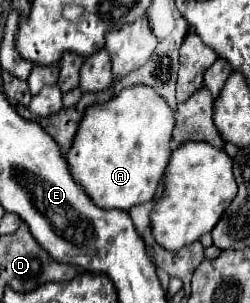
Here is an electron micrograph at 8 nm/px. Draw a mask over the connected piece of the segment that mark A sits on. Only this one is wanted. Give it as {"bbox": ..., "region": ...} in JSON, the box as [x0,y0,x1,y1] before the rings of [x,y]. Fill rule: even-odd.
{"bbox":[64,85,174,211],"region":[[[146,85],[122,89],[106,103],[90,105],[74,135],[70,151],[64,155],[74,181],[102,209],[128,211],[134,205],[154,199],[158,181],[170,161],[170,139],[174,113]]]}

